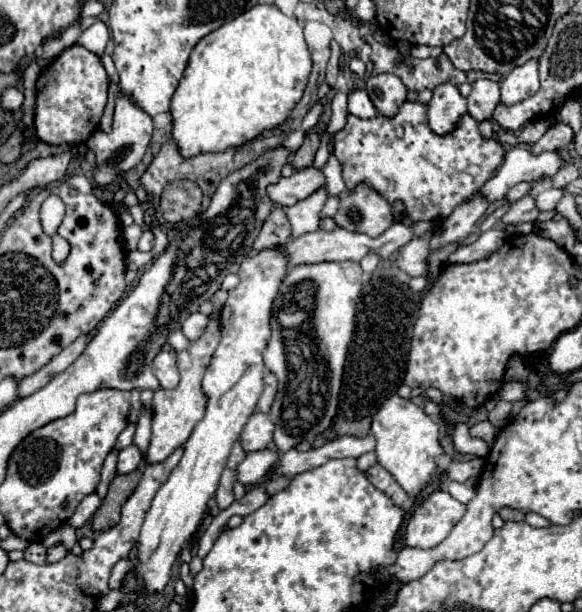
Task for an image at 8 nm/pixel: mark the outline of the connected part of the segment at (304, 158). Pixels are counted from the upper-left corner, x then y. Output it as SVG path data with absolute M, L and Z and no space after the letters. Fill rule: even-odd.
M309 132L305 136L303 146L293 154L293 160L291 160L291 164L295 166L295 170L303 170L303 168L307 168L307 166L313 164L313 158L315 158L315 152L319 148L319 142L321 142L319 134L315 134L315 132Z

